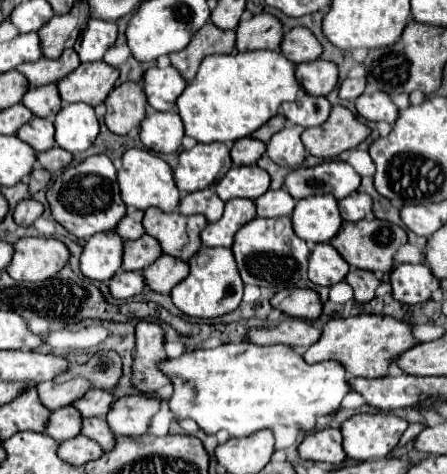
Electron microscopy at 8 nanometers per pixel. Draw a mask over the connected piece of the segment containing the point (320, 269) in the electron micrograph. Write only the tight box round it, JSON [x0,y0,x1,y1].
[308,243,348,285]

